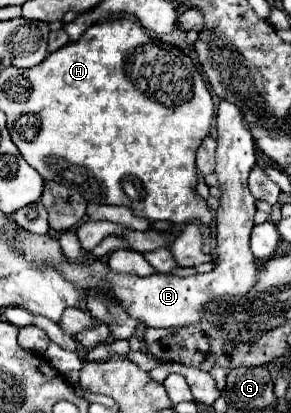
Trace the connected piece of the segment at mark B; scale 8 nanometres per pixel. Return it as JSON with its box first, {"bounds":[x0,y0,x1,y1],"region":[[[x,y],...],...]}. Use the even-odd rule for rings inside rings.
{"bounds":[18,100,260,328],"region":[[[220,100],[218,104],[218,116],[216,116],[216,178],[220,182],[220,190],[222,190],[222,198],[220,198],[220,208],[216,214],[216,246],[218,246],[218,254],[216,254],[216,266],[212,272],[208,274],[196,274],[196,276],[188,276],[188,278],[180,278],[180,276],[168,276],[168,274],[152,274],[146,278],[140,276],[118,276],[114,274],[104,262],[94,260],[88,266],[78,266],[78,264],[70,264],[62,252],[60,246],[56,242],[56,238],[52,234],[44,234],[44,236],[36,236],[32,232],[22,232],[24,240],[18,244],[20,250],[24,252],[24,256],[28,256],[28,260],[34,260],[38,264],[46,262],[46,264],[54,264],[60,272],[64,272],[64,276],[74,282],[78,286],[78,290],[110,290],[114,292],[114,296],[120,300],[120,304],[126,308],[126,312],[138,320],[142,320],[146,326],[154,326],[154,328],[182,328],[182,326],[190,326],[196,324],[206,310],[206,304],[216,300],[216,298],[224,298],[224,296],[244,296],[252,290],[252,286],[258,280],[258,272],[260,272],[260,264],[256,262],[254,254],[250,252],[248,246],[248,238],[250,232],[254,228],[254,196],[248,190],[248,174],[250,168],[256,164],[256,148],[254,148],[254,138],[250,134],[250,130],[246,128],[246,120],[244,114],[240,112],[240,108],[236,104],[230,104],[228,100]]]}

